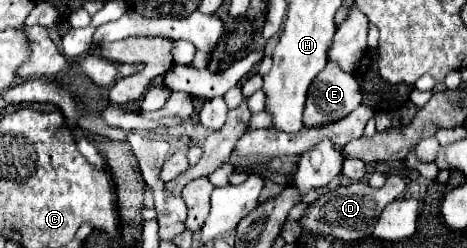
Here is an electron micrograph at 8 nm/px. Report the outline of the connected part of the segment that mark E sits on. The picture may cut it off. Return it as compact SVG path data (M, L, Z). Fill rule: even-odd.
M328 64L310 84L304 124L320 126L348 116L362 102L362 90L356 78L344 72L338 64Z

